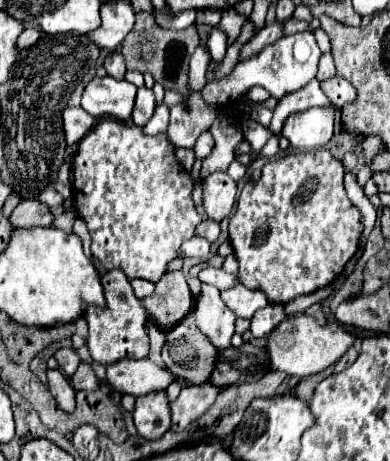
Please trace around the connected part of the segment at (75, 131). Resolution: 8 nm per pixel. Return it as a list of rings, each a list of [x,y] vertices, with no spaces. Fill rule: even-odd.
[[[67,107],[63,111],[63,127],[65,127],[65,141],[67,145],[77,145],[87,131],[95,125],[95,119],[81,111],[81,107]]]

